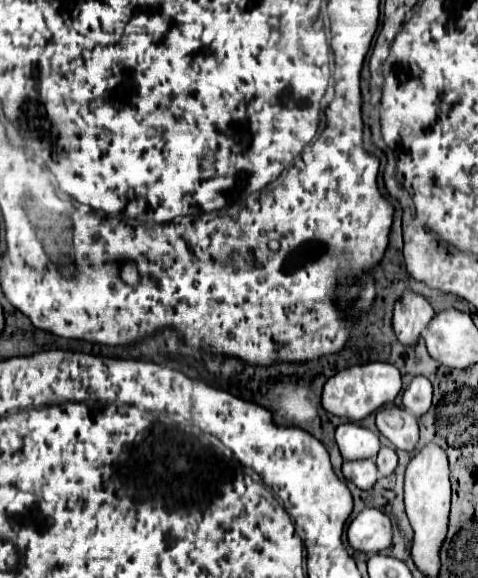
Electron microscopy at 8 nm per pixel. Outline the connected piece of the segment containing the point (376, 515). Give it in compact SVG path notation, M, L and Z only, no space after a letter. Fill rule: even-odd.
M363 508L349 524L347 540L355 550L381 552L391 546L391 520L377 508Z

